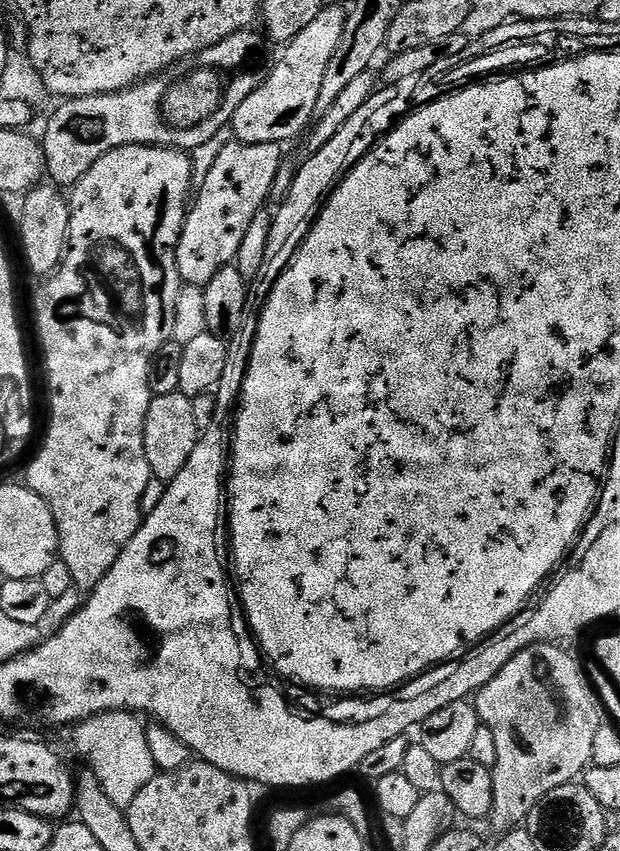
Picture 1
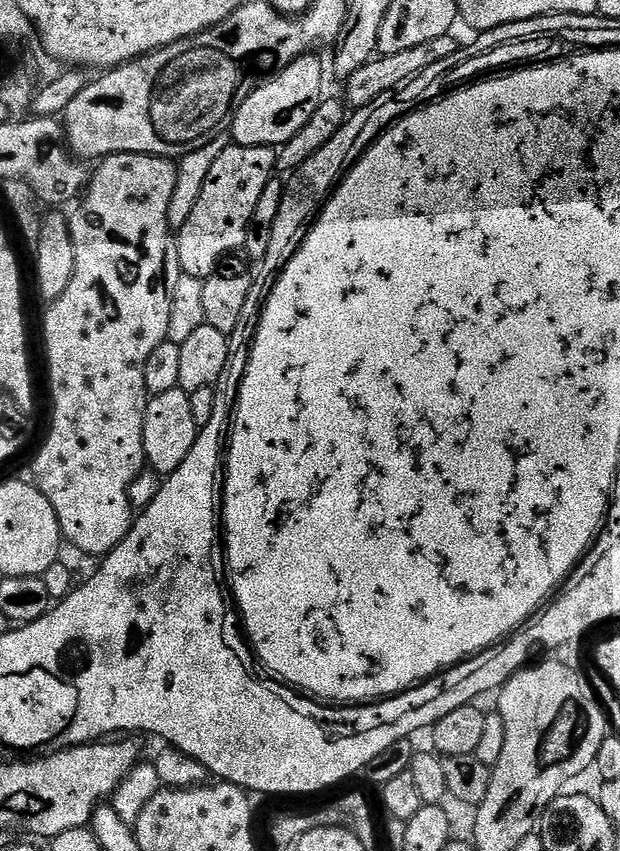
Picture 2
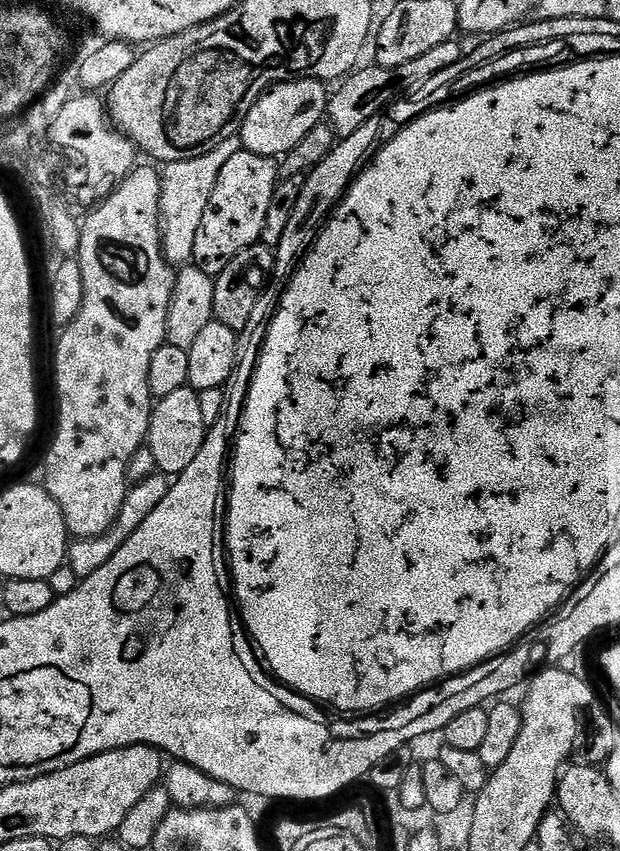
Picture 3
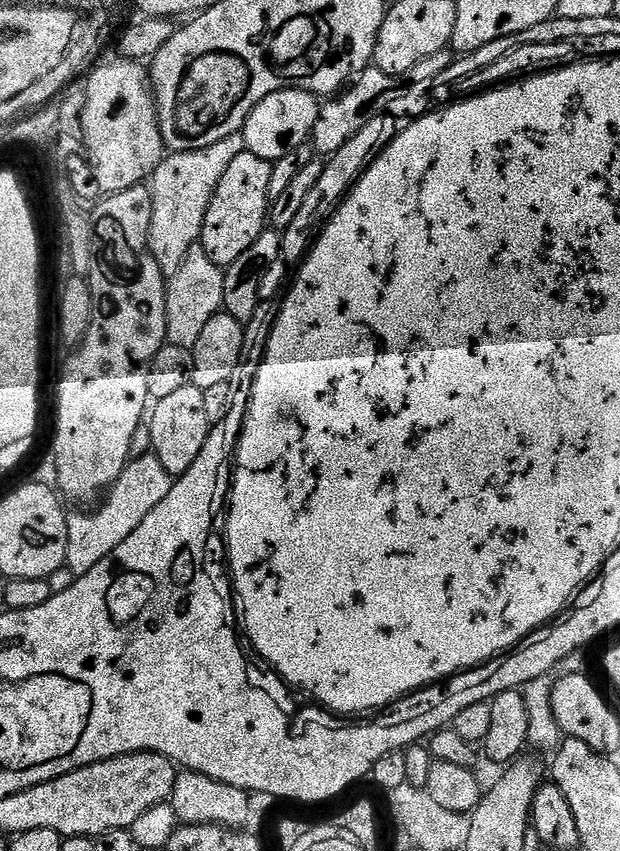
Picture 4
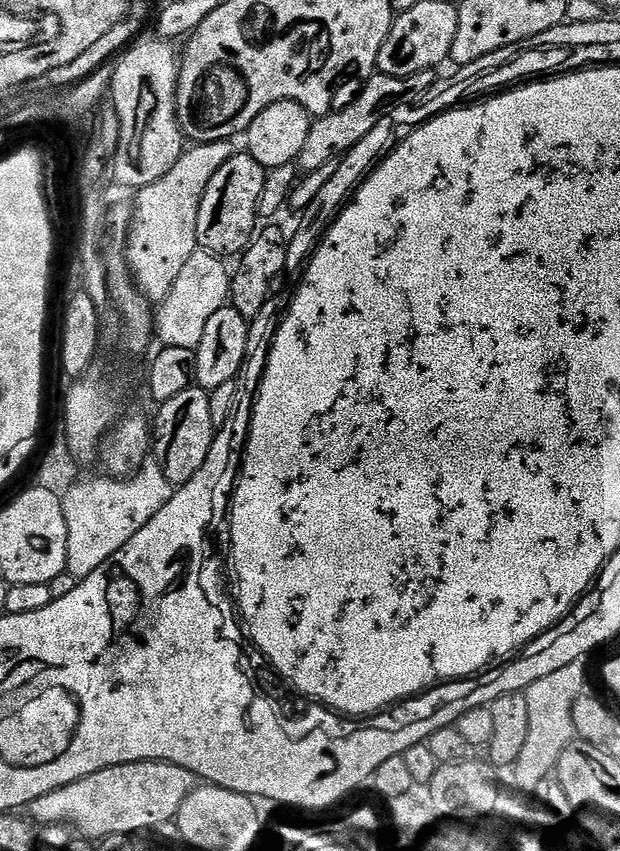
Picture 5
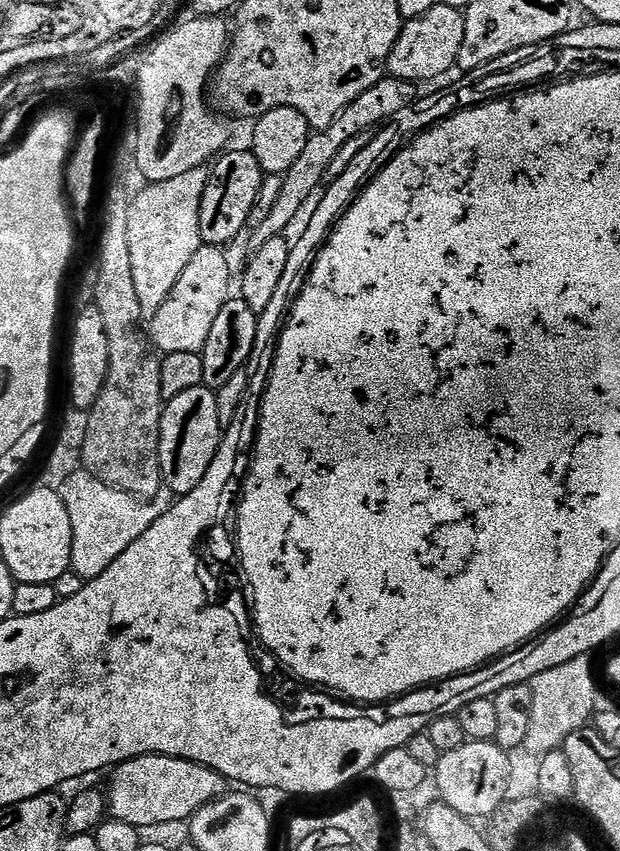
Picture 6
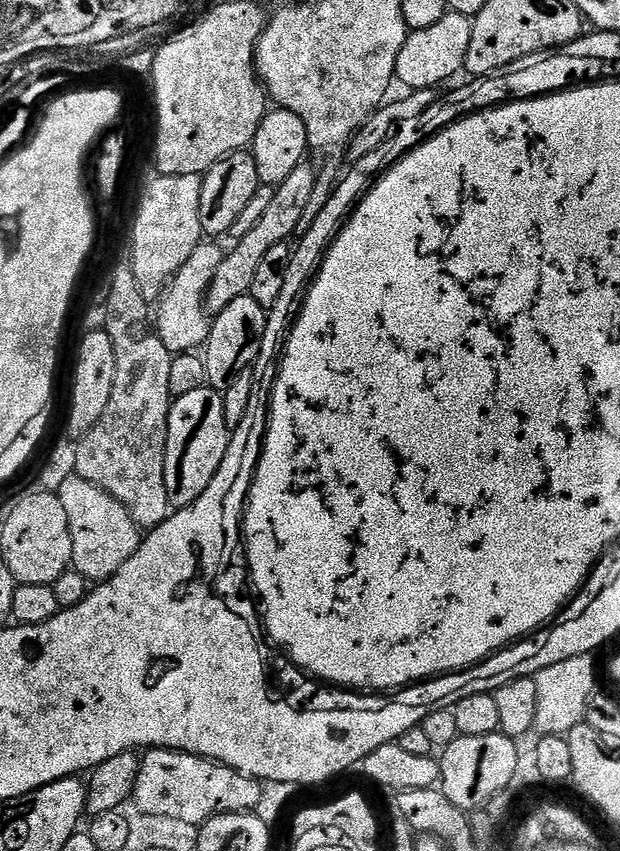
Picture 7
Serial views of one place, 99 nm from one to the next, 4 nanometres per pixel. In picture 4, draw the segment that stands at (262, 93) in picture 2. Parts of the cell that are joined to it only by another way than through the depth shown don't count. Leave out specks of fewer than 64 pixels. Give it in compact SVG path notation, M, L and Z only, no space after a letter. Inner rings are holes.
M283 88L258 102L243 126L244 147L258 154L258 158L273 162L286 158L290 150L309 143L314 122L318 122L321 101L313 92L297 88Z

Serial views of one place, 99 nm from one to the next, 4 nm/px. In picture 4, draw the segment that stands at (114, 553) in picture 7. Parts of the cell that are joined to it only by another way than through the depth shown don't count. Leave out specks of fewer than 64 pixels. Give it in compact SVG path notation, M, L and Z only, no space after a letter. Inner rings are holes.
M155 454L137 455L129 459L122 474L107 489L106 495L99 501L97 512L88 512L83 516L80 512L72 512L68 518L68 537L66 538L66 567L76 576L85 576L92 572L102 558L114 554L143 520L150 515L150 510L170 494L174 477L158 462Z

